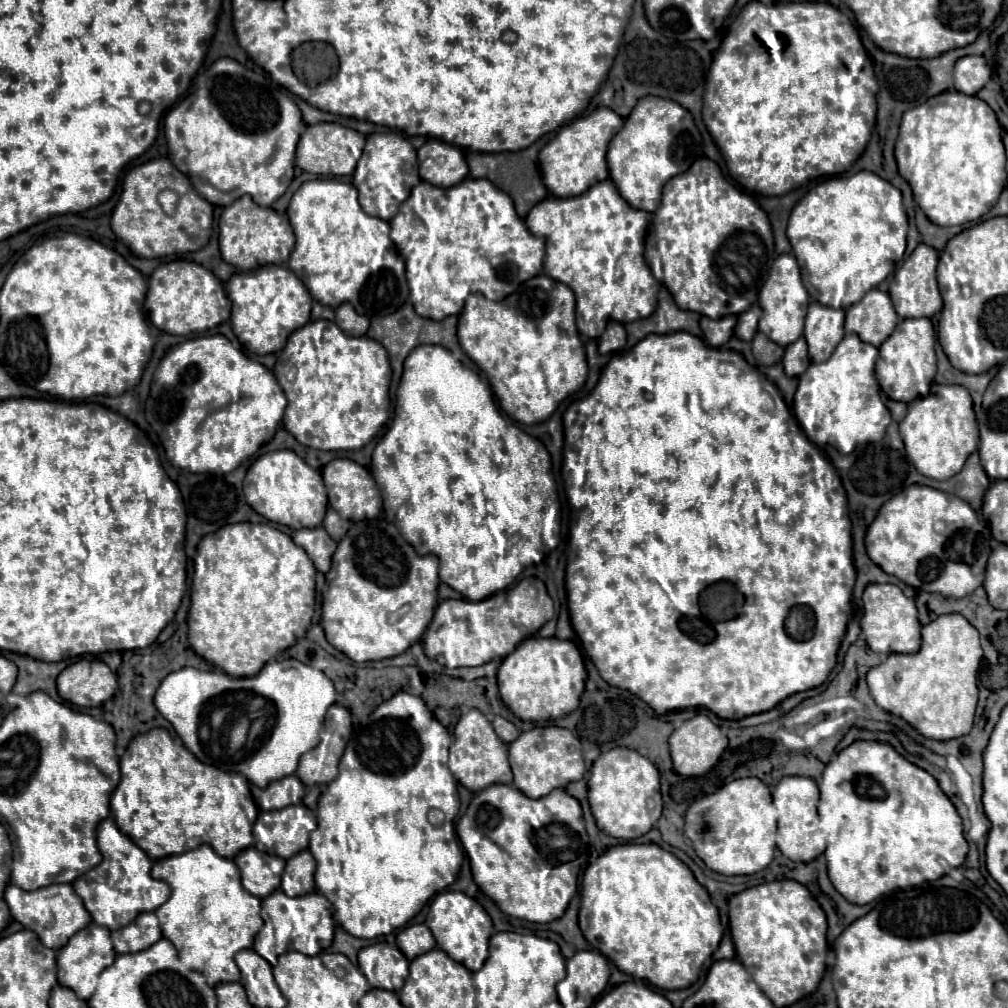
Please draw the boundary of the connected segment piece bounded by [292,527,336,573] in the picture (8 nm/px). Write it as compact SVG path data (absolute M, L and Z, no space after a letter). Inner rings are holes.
M324 527L298 529L292 539L298 547L302 547L310 555L310 559L318 571L322 571L322 573L330 571L330 561L336 551L336 541L330 539L330 535L326 533Z

